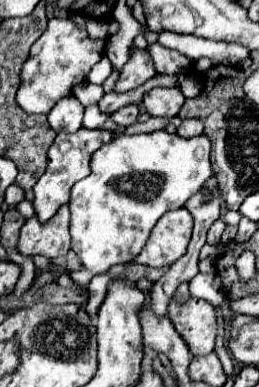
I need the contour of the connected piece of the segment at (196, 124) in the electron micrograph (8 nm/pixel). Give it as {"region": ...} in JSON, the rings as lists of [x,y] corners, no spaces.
{"region":[[[183,119],[181,127],[177,129],[177,135],[193,137],[193,135],[199,135],[203,131],[205,131],[205,127],[203,127],[203,121],[201,119]]]}

